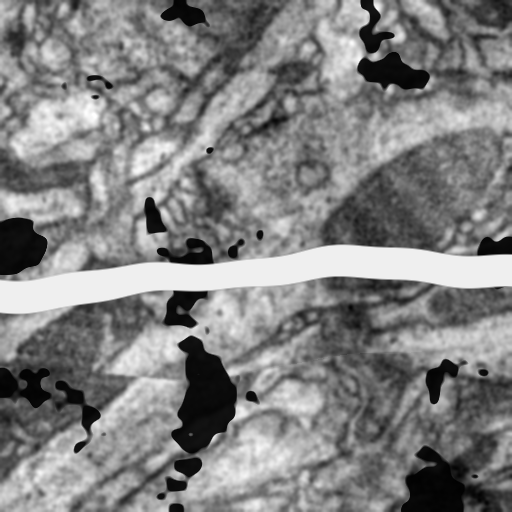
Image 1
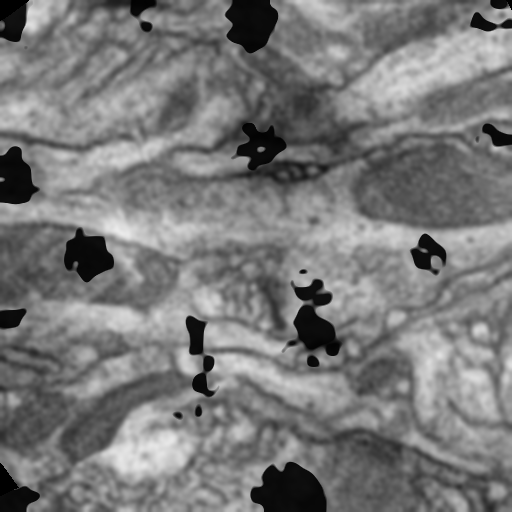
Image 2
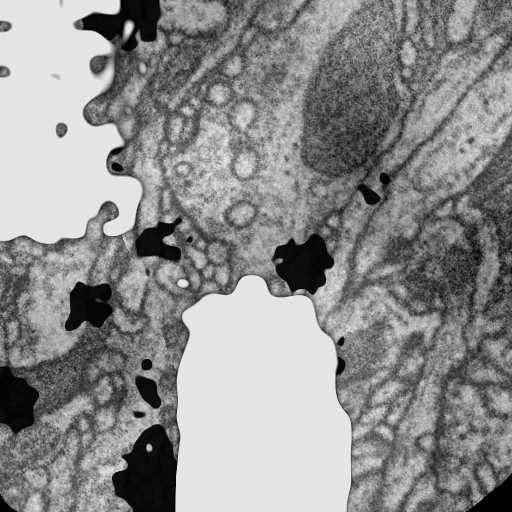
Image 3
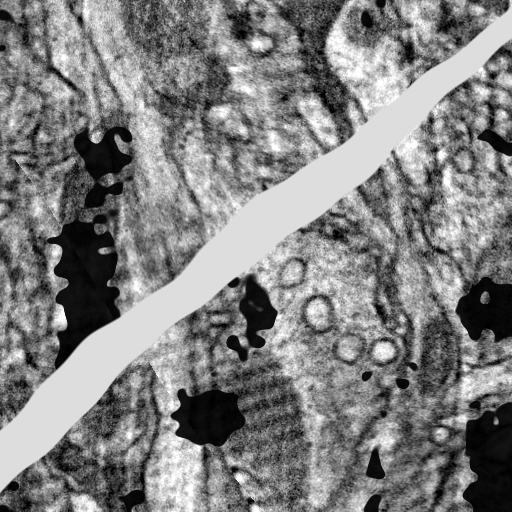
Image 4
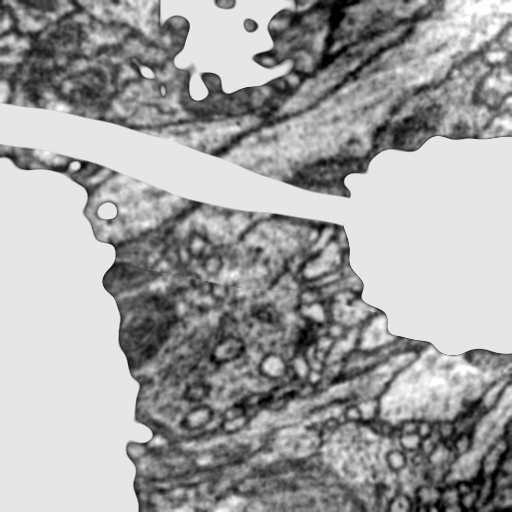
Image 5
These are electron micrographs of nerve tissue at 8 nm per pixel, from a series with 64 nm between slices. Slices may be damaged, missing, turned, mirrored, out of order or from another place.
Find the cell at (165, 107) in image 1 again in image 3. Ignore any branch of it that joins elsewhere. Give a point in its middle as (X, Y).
(53, 310)

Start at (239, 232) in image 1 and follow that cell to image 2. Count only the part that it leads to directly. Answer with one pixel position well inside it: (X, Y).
(253, 268)

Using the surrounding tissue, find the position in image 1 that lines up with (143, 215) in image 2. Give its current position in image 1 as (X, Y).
(152, 369)

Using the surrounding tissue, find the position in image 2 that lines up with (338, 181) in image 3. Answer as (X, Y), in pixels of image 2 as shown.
(355, 178)

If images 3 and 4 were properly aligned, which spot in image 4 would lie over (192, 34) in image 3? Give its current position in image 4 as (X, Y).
(450, 377)

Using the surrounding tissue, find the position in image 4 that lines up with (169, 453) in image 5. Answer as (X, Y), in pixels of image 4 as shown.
(418, 377)

